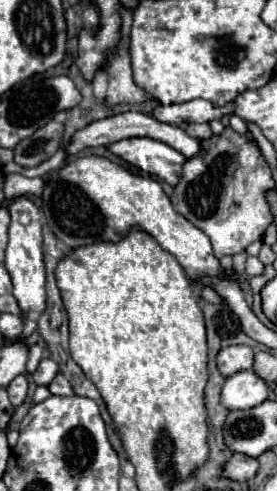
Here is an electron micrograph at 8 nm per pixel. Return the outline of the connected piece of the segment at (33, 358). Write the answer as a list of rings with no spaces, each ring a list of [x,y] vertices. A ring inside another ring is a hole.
[[[38,340],[38,342],[30,348],[30,354],[28,354],[28,366],[26,366],[28,372],[34,372],[34,370],[36,370],[38,362],[40,362],[40,358],[42,358],[42,350],[44,350],[44,342],[42,342],[42,340]]]

